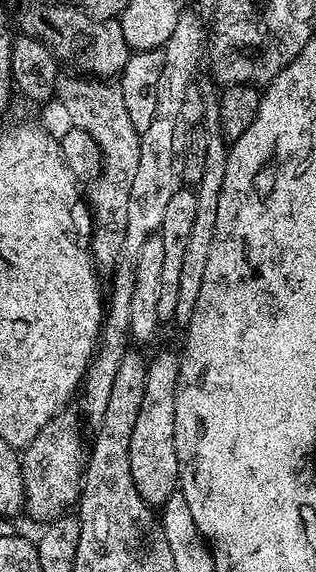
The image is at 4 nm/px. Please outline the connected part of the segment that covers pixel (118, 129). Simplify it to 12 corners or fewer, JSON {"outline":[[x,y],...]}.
{"outline":[[61,73],[55,101],[102,148],[92,260],[124,254],[140,135],[115,81]]}

